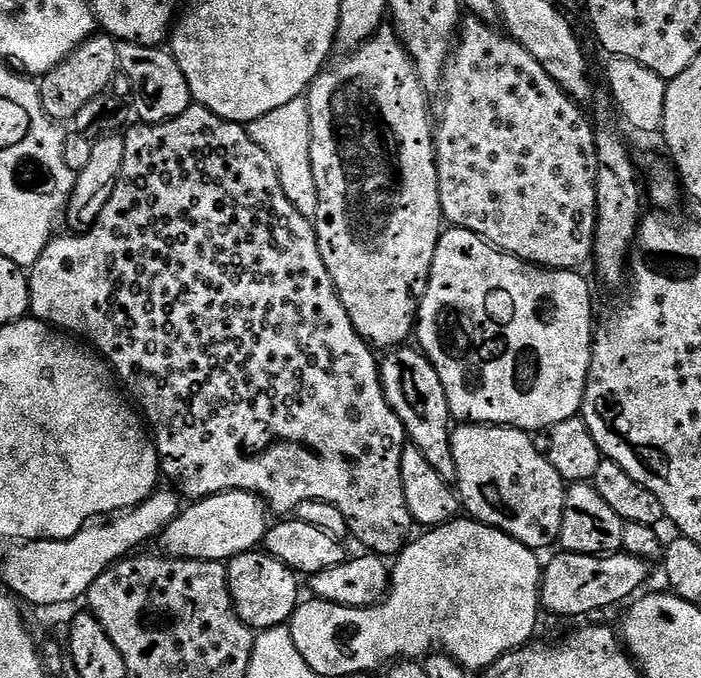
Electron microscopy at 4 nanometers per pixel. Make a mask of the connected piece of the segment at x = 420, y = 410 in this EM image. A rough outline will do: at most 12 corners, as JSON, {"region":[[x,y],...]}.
{"region":[[415,347],[379,361],[407,439],[452,482],[446,390]]}

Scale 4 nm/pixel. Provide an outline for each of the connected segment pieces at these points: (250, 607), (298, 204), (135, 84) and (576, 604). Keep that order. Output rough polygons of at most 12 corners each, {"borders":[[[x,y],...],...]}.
{"borders":[[[266,550],[227,561],[238,618],[287,625],[301,603],[297,573]],[[304,96],[247,125],[298,214],[318,214]],[[116,49],[139,123],[178,118],[194,101],[171,51]],[[563,550],[540,577],[556,616],[631,601],[649,565],[627,554]]]}

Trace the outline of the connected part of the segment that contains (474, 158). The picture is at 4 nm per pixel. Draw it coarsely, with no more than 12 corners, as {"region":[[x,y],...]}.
{"region":[[468,18],[434,128],[442,214],[527,264],[596,251],[596,130]]}

